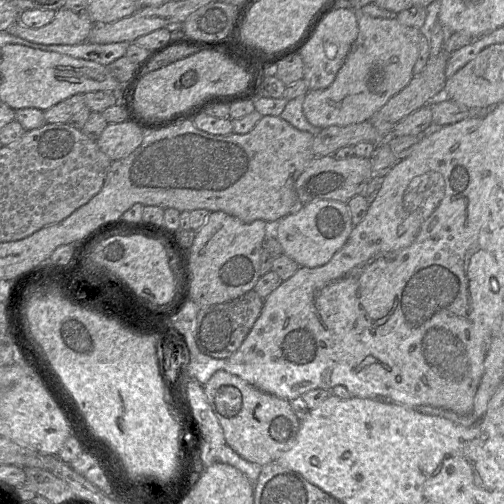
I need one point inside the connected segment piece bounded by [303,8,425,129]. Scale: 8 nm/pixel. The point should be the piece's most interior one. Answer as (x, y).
(379, 64)

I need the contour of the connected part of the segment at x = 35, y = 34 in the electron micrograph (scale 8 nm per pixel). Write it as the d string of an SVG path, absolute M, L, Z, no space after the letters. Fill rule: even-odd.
M62 7L56 11L54 19L41 28L33 29L16 22L7 31L38 44L76 45L87 41L93 26L86 12Z

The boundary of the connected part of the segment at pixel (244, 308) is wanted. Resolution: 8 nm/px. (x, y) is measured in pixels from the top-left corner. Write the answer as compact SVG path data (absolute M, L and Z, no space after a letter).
M253 289L228 302L198 308L195 321L195 342L199 351L217 359L229 358L242 344L257 320L263 300Z

